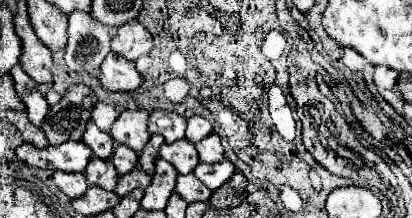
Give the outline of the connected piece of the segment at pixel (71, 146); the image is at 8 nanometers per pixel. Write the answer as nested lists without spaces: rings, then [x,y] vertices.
[[[67,141],[59,147],[47,149],[37,149],[35,145],[29,143],[17,147],[17,157],[27,165],[67,173],[83,173],[91,155],[93,155],[91,149],[83,141]]]

